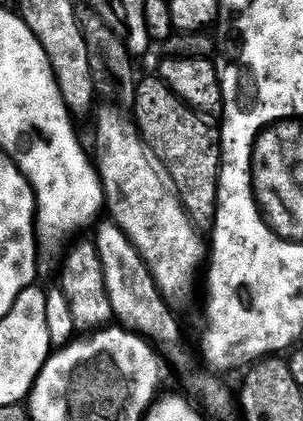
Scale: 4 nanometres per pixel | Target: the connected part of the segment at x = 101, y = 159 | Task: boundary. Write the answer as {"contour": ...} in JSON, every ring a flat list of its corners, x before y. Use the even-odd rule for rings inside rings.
{"contour":[[105,103,105,106,98,108,95,113,97,117,97,157,95,153,95,164,97,166,98,173,101,174,101,185,105,188,105,209,108,216,115,222,121,230,127,235,127,239,131,239,131,243,139,251,139,255,147,263,147,267,151,271,151,275,155,279,155,283,159,287,159,291,165,296,165,300,169,302,170,306,178,307,177,305,189,305,193,301,193,296,196,295,197,289,197,272,202,272,203,262,207,257,207,241,203,238,202,230,198,229,194,225,192,219,187,215,187,211,183,207,181,202,181,196,177,194,177,188,173,186,173,176,169,174,169,170,165,168,165,164,153,154,153,150,149,148,149,144,141,138,141,133,137,129,137,123,133,120,132,116,128,112,125,113,121,109,116,109,116,104]]}

